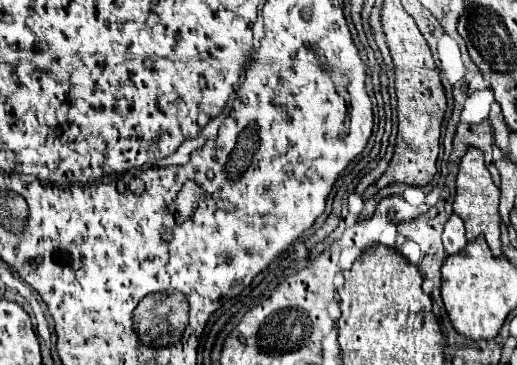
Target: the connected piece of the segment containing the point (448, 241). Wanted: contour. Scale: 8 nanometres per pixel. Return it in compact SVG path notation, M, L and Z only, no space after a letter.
M453 214L447 224L445 224L445 232L443 232L443 246L447 254L457 254L465 248L467 238L465 238L465 228L463 222L457 214Z

